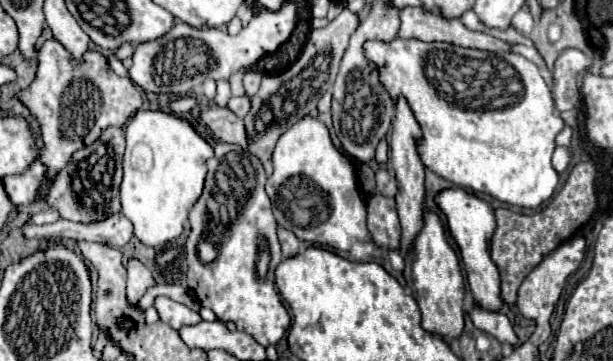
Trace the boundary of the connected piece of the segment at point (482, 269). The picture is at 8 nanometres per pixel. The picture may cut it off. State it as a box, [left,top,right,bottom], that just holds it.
[436,188,504,312]

